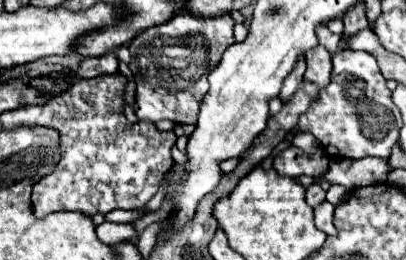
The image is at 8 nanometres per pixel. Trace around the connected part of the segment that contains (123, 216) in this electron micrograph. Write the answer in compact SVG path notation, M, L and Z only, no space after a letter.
M116 209L116 211L106 213L104 219L106 221L112 221L112 223L130 223L130 221L138 219L142 213L144 213L144 209L138 209L138 211L122 211L122 209Z

